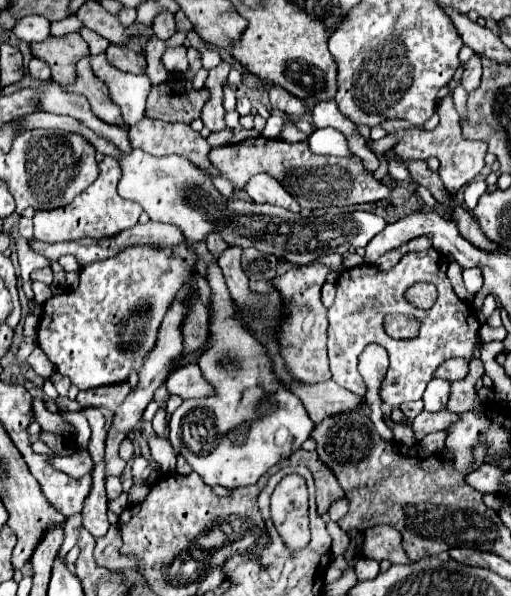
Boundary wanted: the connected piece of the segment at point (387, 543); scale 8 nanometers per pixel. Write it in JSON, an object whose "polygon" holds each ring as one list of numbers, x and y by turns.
{"polygon":[[373,526,365,532,363,556,375,560,391,560,393,564,409,564,401,550,401,534,391,526]]}

